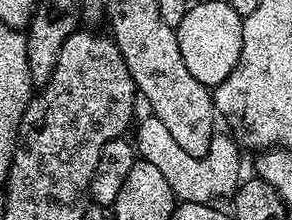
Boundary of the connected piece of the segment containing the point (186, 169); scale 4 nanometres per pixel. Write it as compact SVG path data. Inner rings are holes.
M147 115L142 122L137 123L134 145L137 155L152 166L159 168L168 184L172 186L175 199L181 203L205 204L211 203L222 196L231 197L241 183L240 154L242 154L237 141L231 135L222 132L215 133L212 145L206 156L186 154L175 141L172 134L165 128L164 122L154 115Z

